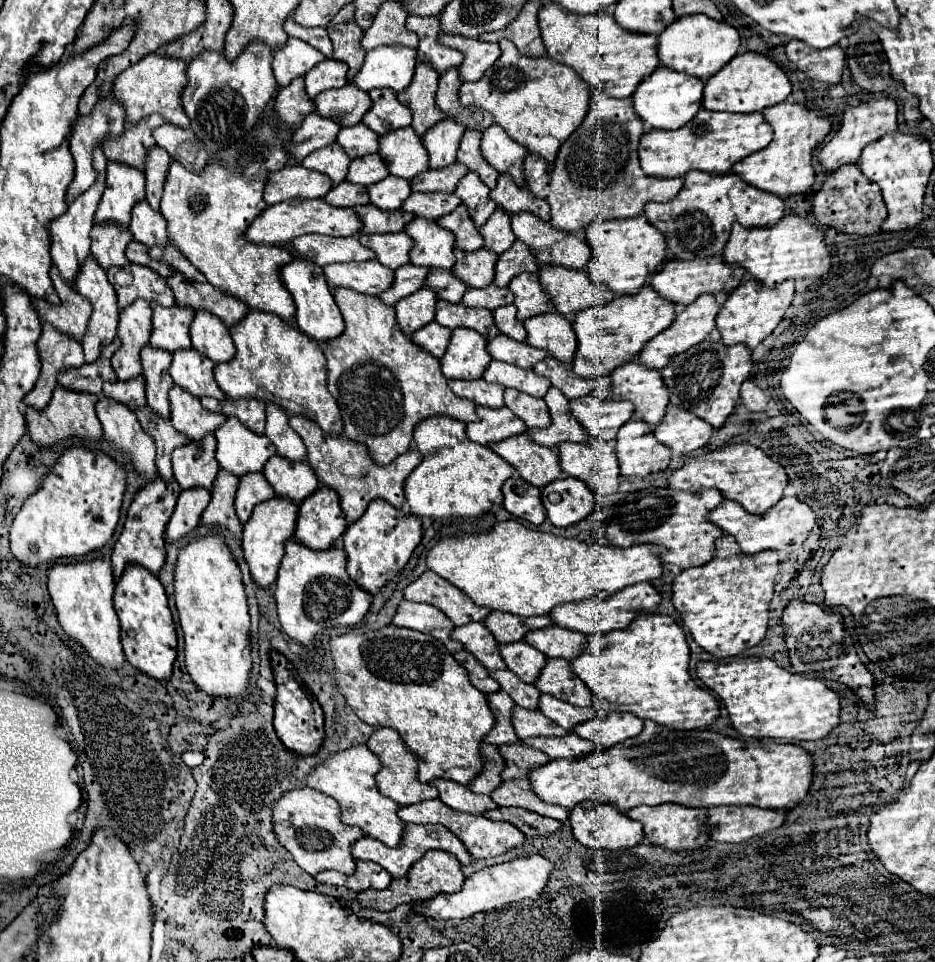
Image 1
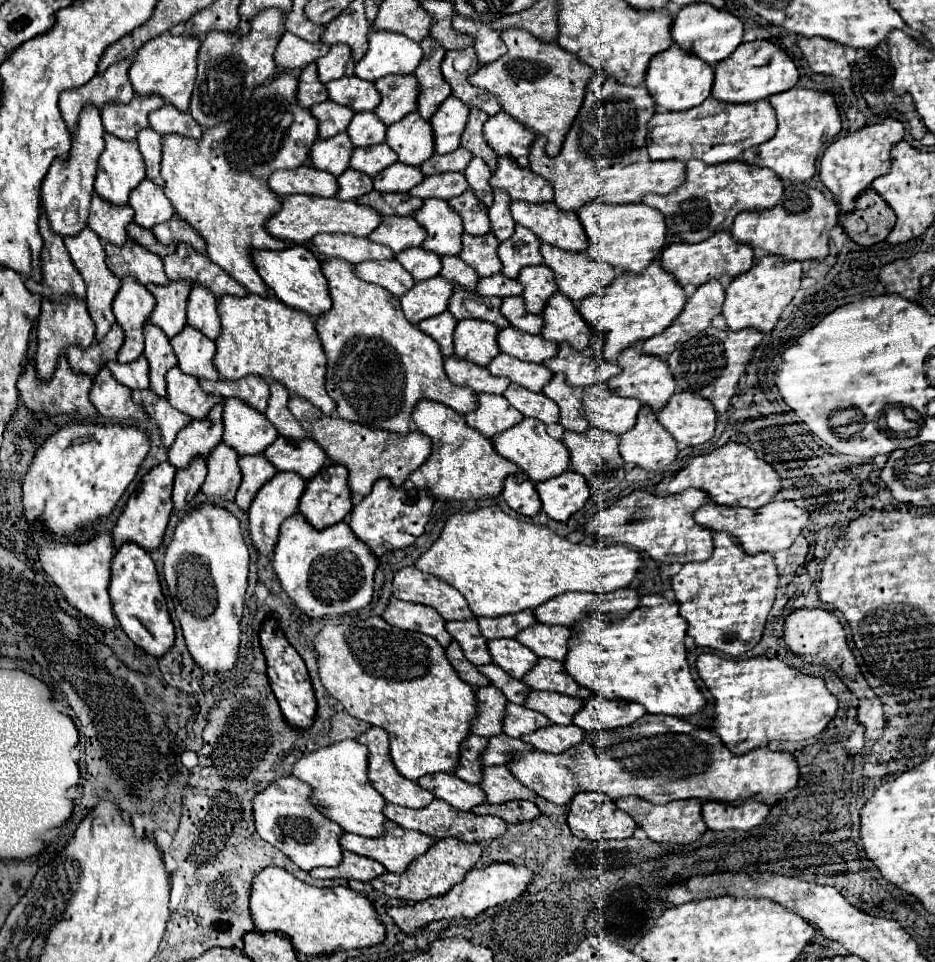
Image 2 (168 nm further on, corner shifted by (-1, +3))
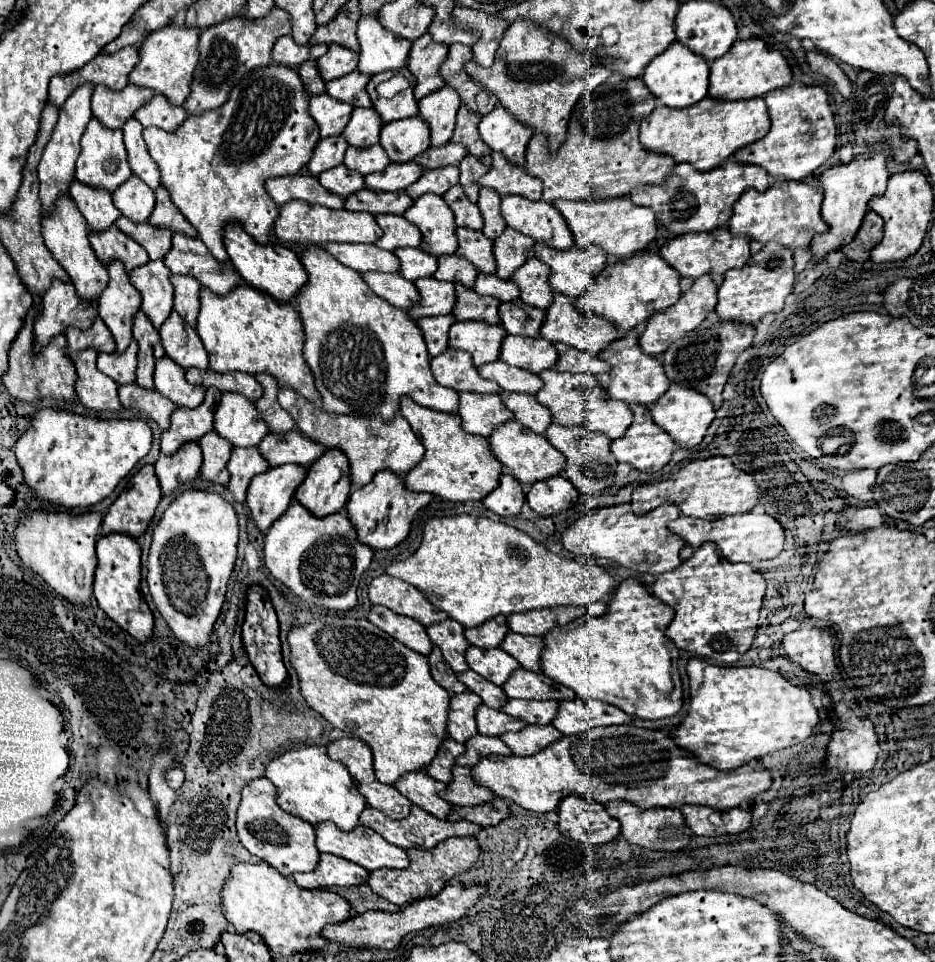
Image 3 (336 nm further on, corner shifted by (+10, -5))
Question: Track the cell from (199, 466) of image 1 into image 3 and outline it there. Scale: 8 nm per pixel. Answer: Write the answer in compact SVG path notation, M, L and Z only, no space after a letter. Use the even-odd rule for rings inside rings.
M208 389L206 399L198 409L176 409L170 417L170 429L162 433L162 455L174 455L182 445L190 441L198 441L206 433L210 433L214 411L220 401L218 389Z

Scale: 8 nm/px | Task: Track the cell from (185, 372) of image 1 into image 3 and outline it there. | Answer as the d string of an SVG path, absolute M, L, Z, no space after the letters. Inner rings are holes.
M176 311L160 327L160 341L166 355L176 361L182 369L208 369L208 355L196 333Z

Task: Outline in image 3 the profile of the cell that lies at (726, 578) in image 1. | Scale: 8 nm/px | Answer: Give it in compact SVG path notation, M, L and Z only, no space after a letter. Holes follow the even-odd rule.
M704 543L684 565L658 575L652 587L652 593L676 613L666 629L676 647L728 665L736 663L752 645L764 591L766 581L758 571L748 563L726 561L714 543Z

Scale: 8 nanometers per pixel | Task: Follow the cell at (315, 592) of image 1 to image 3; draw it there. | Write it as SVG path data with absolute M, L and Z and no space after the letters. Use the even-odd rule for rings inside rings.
M296 501L276 519L264 537L266 569L308 607L328 611L350 611L356 605L358 583L370 567L372 555L370 547L358 543L356 531L344 511L316 519Z

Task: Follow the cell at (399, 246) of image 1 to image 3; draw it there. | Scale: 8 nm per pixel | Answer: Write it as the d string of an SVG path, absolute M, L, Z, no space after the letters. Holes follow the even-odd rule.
M378 215L376 217L382 237L374 243L380 249L394 251L398 247L418 247L420 245L420 235L418 227L410 225L402 215Z

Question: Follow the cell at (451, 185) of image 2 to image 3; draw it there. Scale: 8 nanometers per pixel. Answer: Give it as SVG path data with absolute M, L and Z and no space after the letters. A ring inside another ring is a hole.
M448 165L448 169L434 169L434 171L424 171L422 177L412 183L406 191L408 197L418 199L424 193L434 193L434 195L444 195L450 187L454 187L458 183L458 167Z

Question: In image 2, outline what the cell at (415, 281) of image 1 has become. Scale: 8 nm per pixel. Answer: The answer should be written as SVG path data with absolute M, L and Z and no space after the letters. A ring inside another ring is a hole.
M423 247L403 249L397 255L397 261L415 277L415 281L431 279L431 277L439 275L439 271L441 271L441 257L437 257L435 253L423 249Z

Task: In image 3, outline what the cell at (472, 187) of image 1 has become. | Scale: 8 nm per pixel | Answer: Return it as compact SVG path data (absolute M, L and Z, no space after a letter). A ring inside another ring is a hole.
M466 155L458 167L460 167L460 185L464 187L466 197L468 197L472 203L476 203L476 201L478 201L478 191L480 191L478 179L488 171L488 167L484 167L484 165L482 165L476 157L472 157L472 155Z

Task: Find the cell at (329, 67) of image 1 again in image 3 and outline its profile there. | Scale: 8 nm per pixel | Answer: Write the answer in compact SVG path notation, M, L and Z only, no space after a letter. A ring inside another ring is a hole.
M330 45L328 53L322 55L318 61L318 73L322 81L332 81L338 77L344 77L346 73L352 73L358 65L358 53L344 49L340 45Z

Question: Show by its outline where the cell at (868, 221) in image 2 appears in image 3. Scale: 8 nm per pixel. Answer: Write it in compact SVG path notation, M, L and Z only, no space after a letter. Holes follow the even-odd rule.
M868 211L864 215L864 221L862 221L856 237L848 245L844 245L840 251L850 261L866 261L866 259L870 259L870 251L874 249L874 245L882 239L882 231L884 231L882 219L874 211Z

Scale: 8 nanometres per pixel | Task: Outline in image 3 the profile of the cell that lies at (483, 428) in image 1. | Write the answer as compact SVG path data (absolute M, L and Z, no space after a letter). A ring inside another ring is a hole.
M460 393L458 415L462 417L462 429L466 433L480 435L484 439L488 439L498 425L512 419L512 413L502 405L498 393Z

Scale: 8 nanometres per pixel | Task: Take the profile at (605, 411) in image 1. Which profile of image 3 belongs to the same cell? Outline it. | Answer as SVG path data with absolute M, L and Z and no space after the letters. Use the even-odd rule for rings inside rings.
M596 385L584 391L586 405L586 427L596 433L604 433L610 439L618 439L626 433L632 423L632 411L626 403L614 401L606 395L606 391Z

